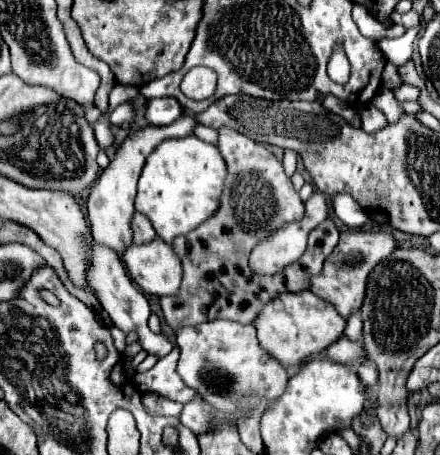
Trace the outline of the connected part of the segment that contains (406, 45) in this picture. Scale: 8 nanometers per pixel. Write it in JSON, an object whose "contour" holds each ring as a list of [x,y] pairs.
{"contour":[[[419,26],[407,30],[407,32],[405,32],[403,36],[399,36],[399,38],[393,38],[393,40],[383,38],[383,40],[379,40],[381,52],[385,54],[385,58],[387,58],[389,64],[393,64],[393,66],[403,66],[403,64],[411,62],[411,58],[413,58],[413,42],[415,42],[415,38],[417,38],[417,30],[419,30]]]}

